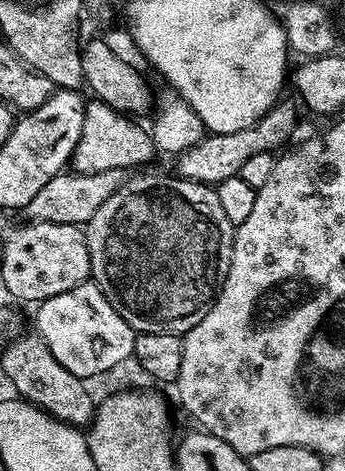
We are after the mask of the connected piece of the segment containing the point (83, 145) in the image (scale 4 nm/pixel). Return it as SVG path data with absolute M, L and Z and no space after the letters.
M91 98L85 104L83 129L79 143L75 147L72 158L72 167L79 175L88 173L104 173L104 169L120 169L127 172L130 167L142 169L145 163L150 163L156 156L153 134L141 127L137 118L121 115L106 103Z

